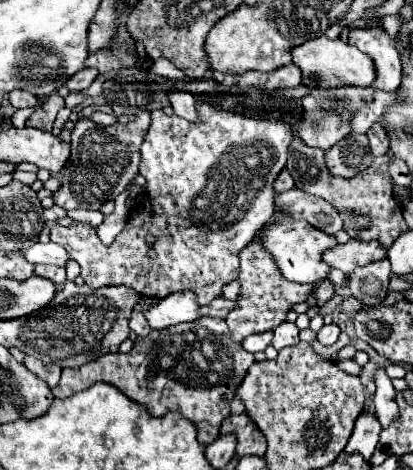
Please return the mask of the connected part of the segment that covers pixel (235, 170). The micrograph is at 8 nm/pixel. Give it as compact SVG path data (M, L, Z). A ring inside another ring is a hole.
M198 100L198 110L202 114L200 124L178 116L166 116L162 110L152 112L150 130L140 146L140 174L148 180L146 194L150 208L148 214L130 216L132 224L136 222L138 226L126 226L110 246L104 246L96 230L88 224L74 224L70 228L54 226L50 230L50 240L64 246L68 256L80 264L82 278L90 288L126 284L148 298L166 298L180 290L192 290L200 304L210 304L214 298L222 296L224 284L238 278L240 250L254 240L256 232L274 214L274 180L286 166L292 130L284 124L228 116L202 100ZM148 234L156 238L154 244L146 242ZM150 250L156 250L156 260L148 256Z

